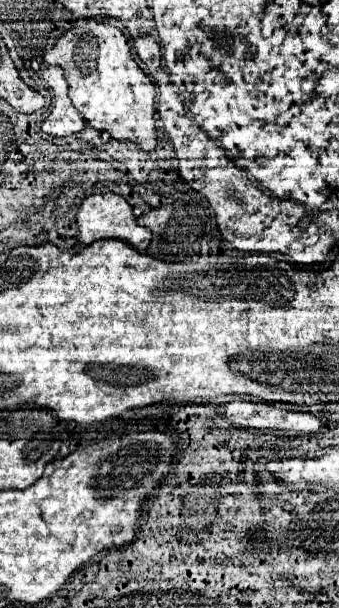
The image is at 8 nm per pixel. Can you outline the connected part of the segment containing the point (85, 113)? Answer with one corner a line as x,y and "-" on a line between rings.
87,19
79,27
65,31
43,59
65,69
69,99
91,127
107,131
113,139
133,141
143,151
155,149
155,87
131,57
127,37
119,27
109,21

